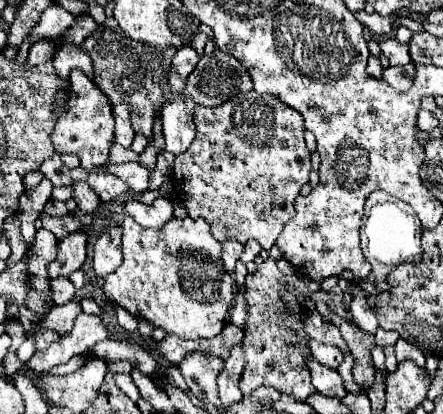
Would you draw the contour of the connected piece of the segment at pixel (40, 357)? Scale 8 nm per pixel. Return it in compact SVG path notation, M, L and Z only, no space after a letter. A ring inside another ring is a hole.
M80 312L74 320L74 328L68 336L60 338L58 342L52 342L52 346L46 346L44 350L38 350L30 362L22 368L22 372L36 370L38 374L48 372L52 366L66 364L70 358L84 354L90 346L94 346L100 340L108 338L108 330L100 316Z

